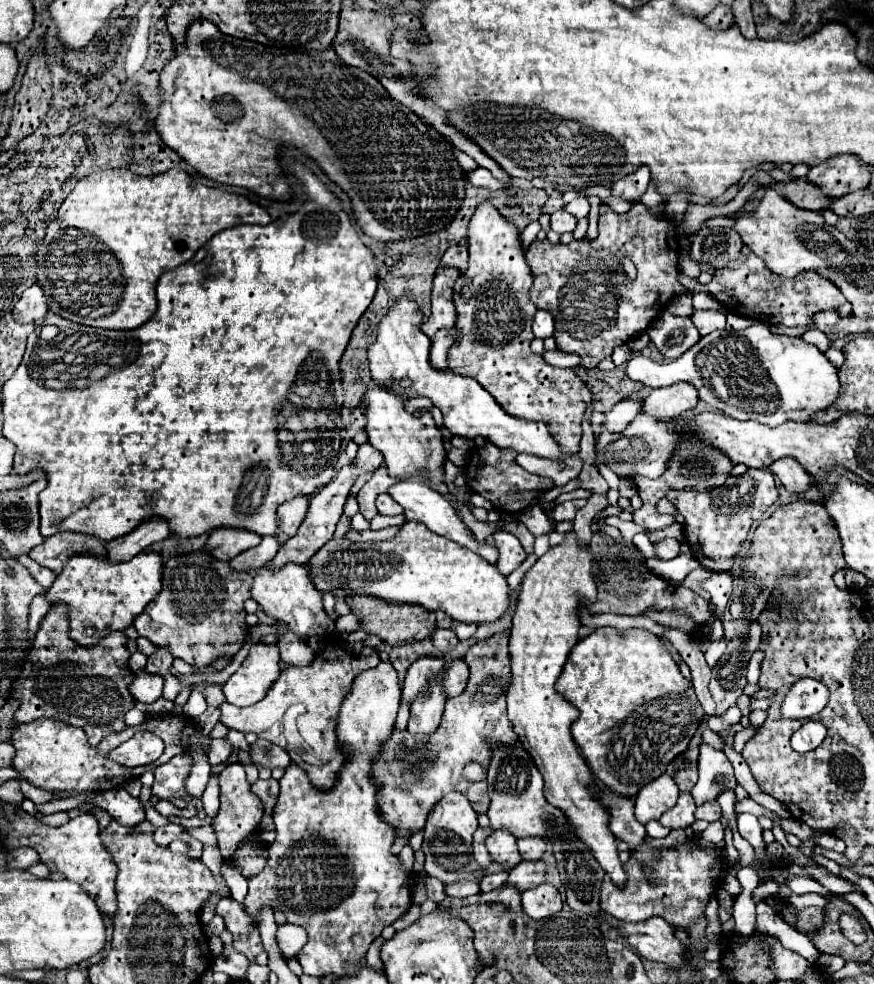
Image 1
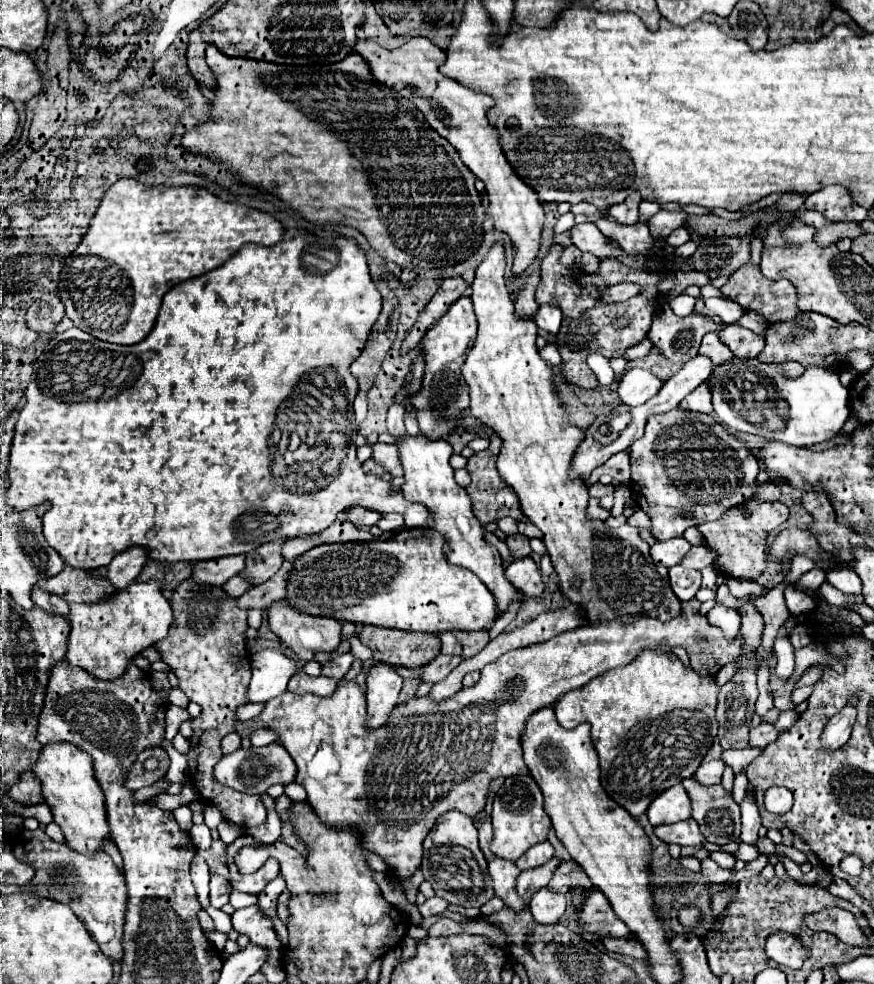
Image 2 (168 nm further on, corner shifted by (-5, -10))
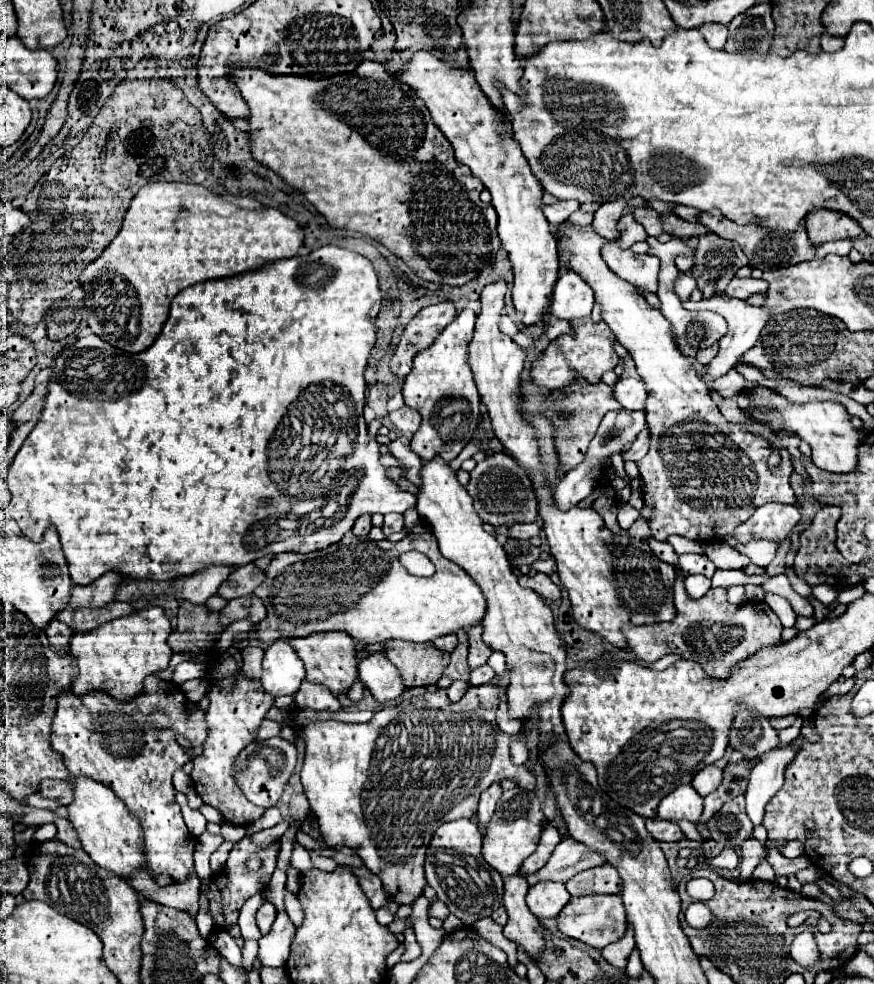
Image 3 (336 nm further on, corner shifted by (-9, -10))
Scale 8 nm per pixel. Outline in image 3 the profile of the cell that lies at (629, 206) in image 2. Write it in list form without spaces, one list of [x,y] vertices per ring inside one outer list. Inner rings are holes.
[[[633,214],[621,216],[619,222],[617,222],[617,228],[619,228],[619,232],[621,232],[621,238],[619,238],[617,242],[619,242],[623,248],[629,248],[631,244],[647,238],[645,228],[633,218]]]

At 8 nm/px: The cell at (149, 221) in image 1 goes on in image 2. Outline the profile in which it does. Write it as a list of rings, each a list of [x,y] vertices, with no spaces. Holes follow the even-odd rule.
[[[123,178],[121,182],[113,184],[113,188],[107,190],[97,214],[93,216],[93,222],[89,226],[87,236],[83,238],[83,242],[79,244],[79,248],[75,250],[75,254],[69,258],[65,270],[61,272],[61,282],[59,282],[59,298],[61,302],[65,302],[65,312],[67,316],[73,320],[73,324],[85,332],[89,332],[91,336],[105,340],[105,342],[113,342],[113,344],[137,344],[141,342],[153,328],[157,312],[161,308],[161,298],[167,294],[169,288],[173,288],[179,282],[185,282],[189,278],[201,276],[209,270],[215,270],[217,266],[221,266],[223,262],[227,262],[243,244],[259,244],[259,246],[275,246],[277,242],[281,242],[285,236],[285,226],[275,220],[271,214],[249,208],[249,206],[241,206],[241,204],[233,204],[233,202],[223,202],[221,198],[217,198],[215,194],[207,192],[201,186],[147,186],[141,184],[137,180],[127,180]]]

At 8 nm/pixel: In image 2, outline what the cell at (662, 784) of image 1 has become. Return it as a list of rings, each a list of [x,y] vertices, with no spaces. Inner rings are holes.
[[[677,784],[677,786],[671,786],[669,790],[665,790],[665,794],[659,794],[651,802],[647,816],[653,826],[691,818],[691,800],[689,800],[685,788],[681,784]]]

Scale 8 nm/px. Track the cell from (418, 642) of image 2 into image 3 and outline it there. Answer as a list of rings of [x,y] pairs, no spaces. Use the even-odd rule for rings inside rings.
[[[397,638],[385,642],[383,654],[397,666],[407,688],[435,684],[449,664],[449,654],[437,650],[433,644],[417,644]]]

